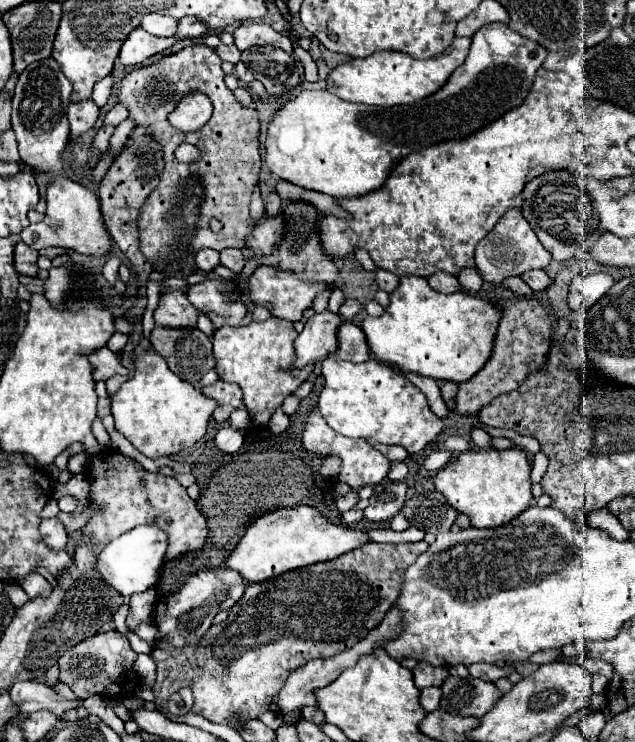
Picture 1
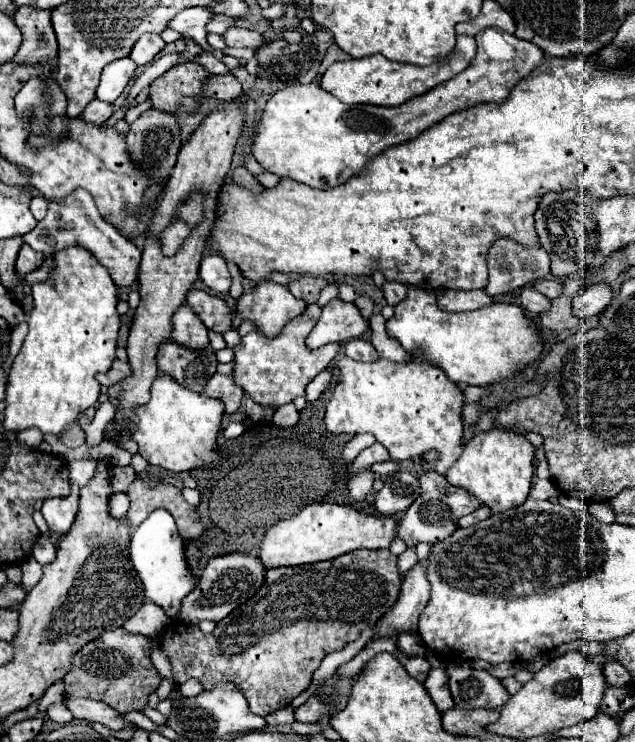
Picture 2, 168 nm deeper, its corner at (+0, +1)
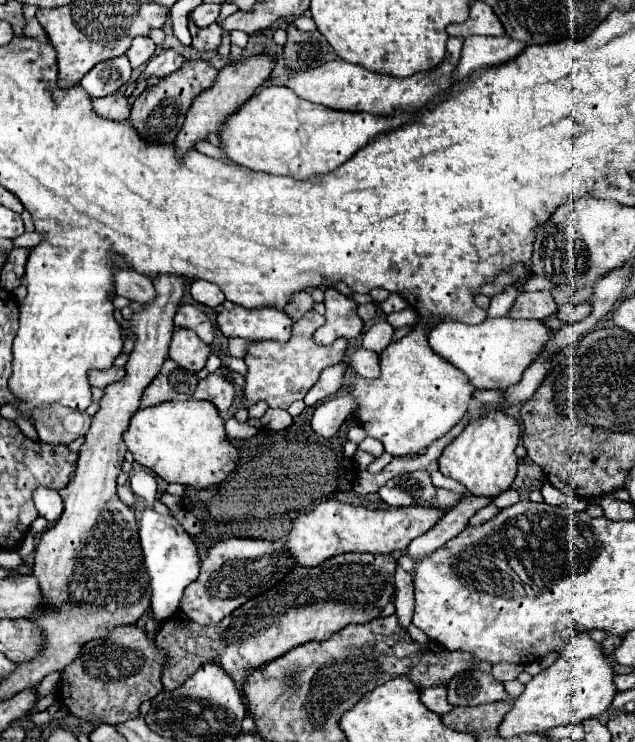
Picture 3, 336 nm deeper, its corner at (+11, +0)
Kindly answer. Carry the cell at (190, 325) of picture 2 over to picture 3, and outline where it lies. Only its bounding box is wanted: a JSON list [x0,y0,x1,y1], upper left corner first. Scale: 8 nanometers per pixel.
[169,326,211,370]

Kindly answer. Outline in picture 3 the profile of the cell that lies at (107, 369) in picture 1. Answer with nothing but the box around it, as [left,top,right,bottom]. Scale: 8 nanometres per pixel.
[89,366,125,388]

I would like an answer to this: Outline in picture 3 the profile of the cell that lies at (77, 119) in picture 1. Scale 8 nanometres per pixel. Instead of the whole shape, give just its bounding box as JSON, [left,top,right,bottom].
[93,92,129,120]

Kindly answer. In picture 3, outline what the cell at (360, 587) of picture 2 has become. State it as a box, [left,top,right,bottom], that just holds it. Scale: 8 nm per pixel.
[155,554,395,706]

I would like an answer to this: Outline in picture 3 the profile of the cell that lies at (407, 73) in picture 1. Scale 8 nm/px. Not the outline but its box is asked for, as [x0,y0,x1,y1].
[287,38,463,114]

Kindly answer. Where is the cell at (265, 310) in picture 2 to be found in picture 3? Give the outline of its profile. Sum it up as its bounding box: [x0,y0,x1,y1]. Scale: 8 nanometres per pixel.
[217,304,293,342]

